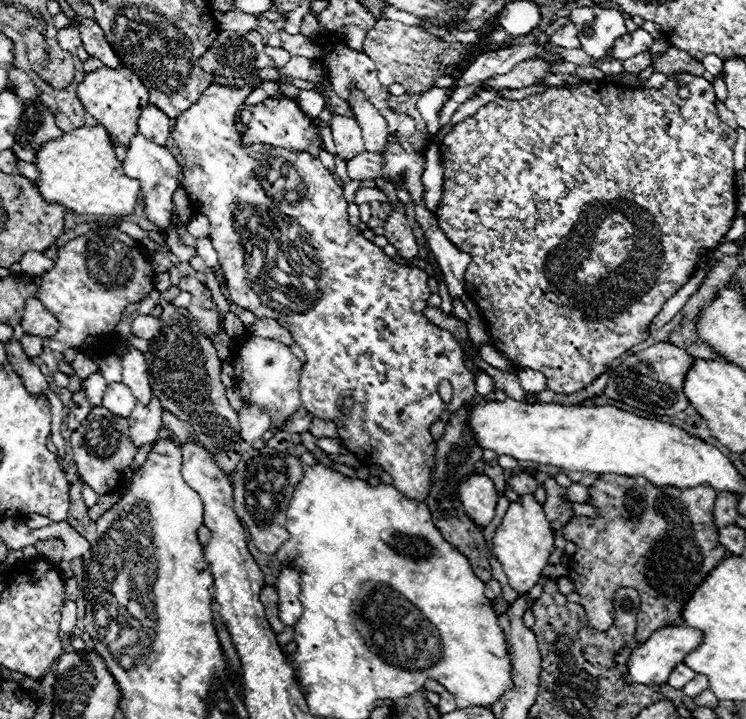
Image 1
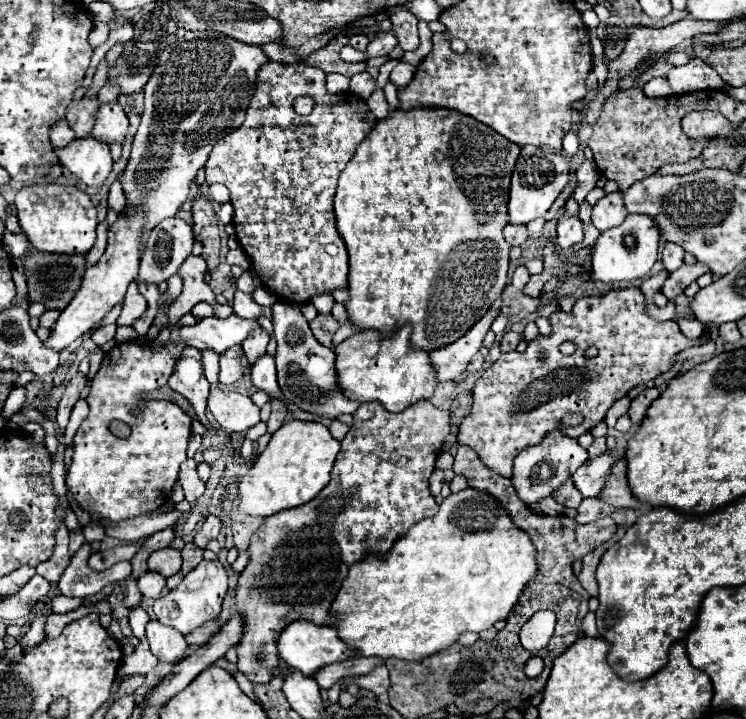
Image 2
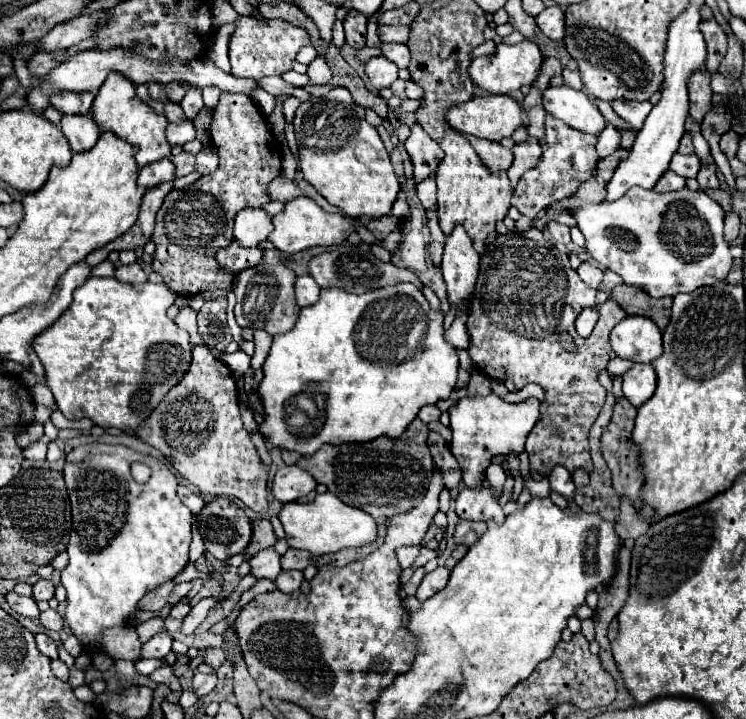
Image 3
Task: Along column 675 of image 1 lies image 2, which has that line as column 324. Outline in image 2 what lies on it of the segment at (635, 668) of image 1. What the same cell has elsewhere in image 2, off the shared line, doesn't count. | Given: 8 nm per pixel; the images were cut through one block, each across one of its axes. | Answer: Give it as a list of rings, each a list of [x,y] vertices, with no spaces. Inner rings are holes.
[[[304,620],[302,622],[292,622],[290,626],[286,626],[286,630],[280,634],[280,640],[276,640],[276,644],[278,644],[280,658],[290,668],[302,672],[304,676],[314,676],[320,668],[324,668],[328,664],[344,662],[344,660],[354,656],[354,650],[348,648],[348,644],[338,638],[338,632],[334,628],[312,626],[312,622],[304,622]]]

